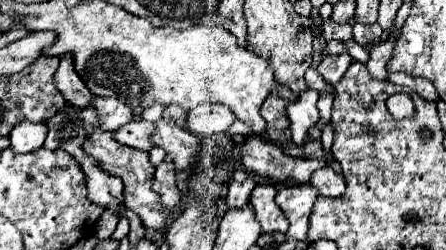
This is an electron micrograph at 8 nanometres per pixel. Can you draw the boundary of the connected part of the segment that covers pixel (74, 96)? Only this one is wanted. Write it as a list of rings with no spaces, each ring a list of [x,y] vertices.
[[[70,53],[60,55],[60,67],[54,75],[54,83],[68,103],[76,107],[90,107],[90,101],[94,95],[88,91],[80,75],[74,71],[74,61]]]

